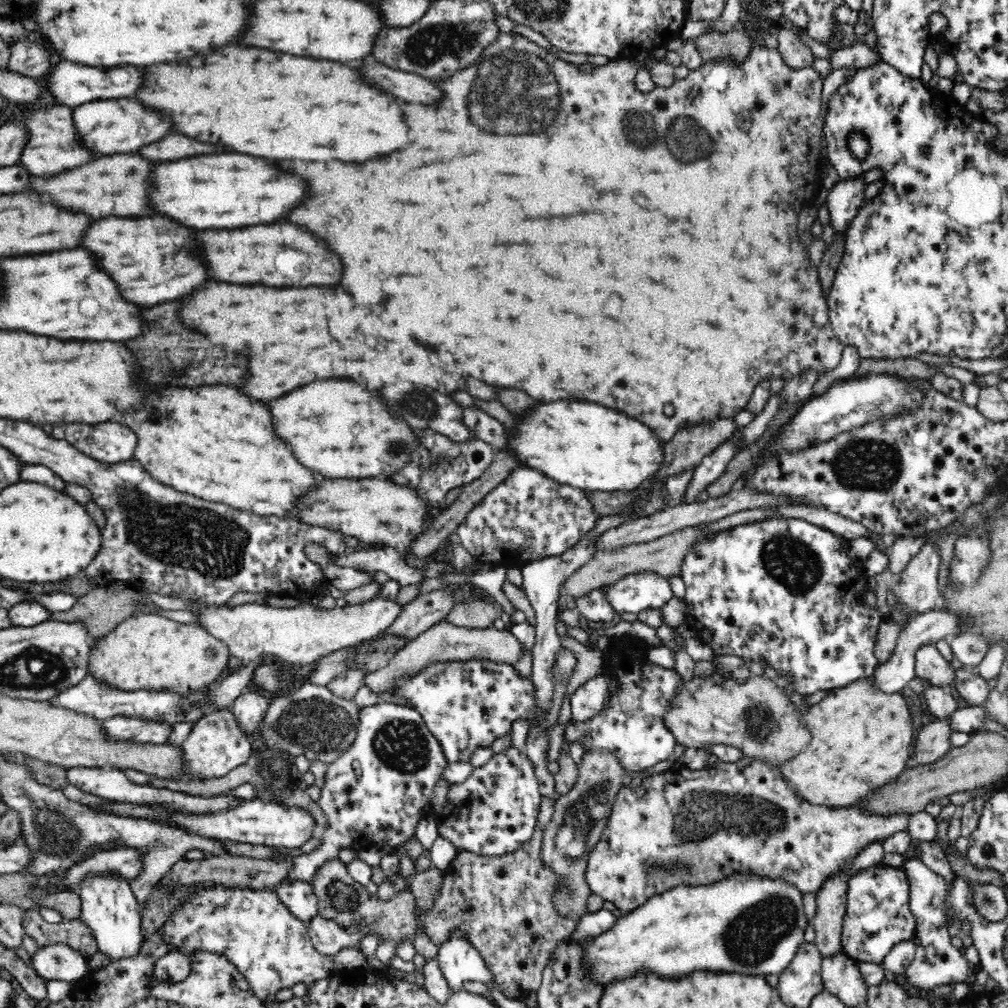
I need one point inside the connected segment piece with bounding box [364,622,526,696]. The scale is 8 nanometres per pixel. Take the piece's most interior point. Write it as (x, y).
(442, 643)

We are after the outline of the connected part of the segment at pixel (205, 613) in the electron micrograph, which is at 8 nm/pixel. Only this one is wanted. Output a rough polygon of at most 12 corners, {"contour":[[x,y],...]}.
{"contour":[[396,600],[200,608],[200,626],[246,668],[262,654],[312,666],[358,648]]}

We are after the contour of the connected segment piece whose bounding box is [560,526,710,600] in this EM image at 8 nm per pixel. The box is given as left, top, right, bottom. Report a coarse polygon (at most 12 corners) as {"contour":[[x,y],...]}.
{"contour":[[682,528],[652,542],[596,552],[560,586],[570,600],[654,572],[680,576],[692,542]]}

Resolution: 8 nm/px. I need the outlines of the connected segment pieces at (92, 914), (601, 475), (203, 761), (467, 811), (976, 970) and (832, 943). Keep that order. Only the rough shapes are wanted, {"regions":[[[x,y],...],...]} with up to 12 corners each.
{"regions":[[[90,872],[78,882],[82,922],[112,960],[134,956],[142,918],[132,880]],[[536,400],[506,452],[588,492],[642,488],[650,428],[596,402]],[[232,710],[192,724],[184,750],[198,776],[222,778],[254,754]],[[516,746],[454,784],[438,836],[474,854],[528,844],[540,782]],[[906,858],[918,990],[984,984],[990,974],[952,944],[948,886]],[[850,870],[816,894],[816,946],[822,958],[844,952],[842,928]]]}

